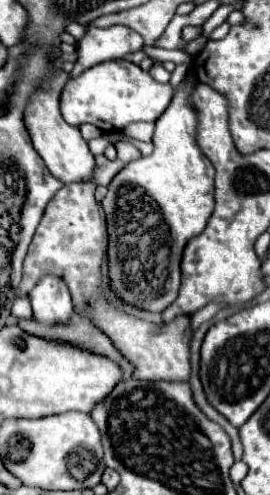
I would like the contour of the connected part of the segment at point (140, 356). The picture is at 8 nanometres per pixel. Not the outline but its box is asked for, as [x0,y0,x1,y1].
[17,182,191,380]

